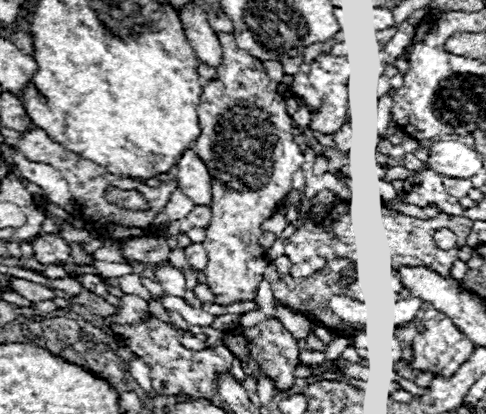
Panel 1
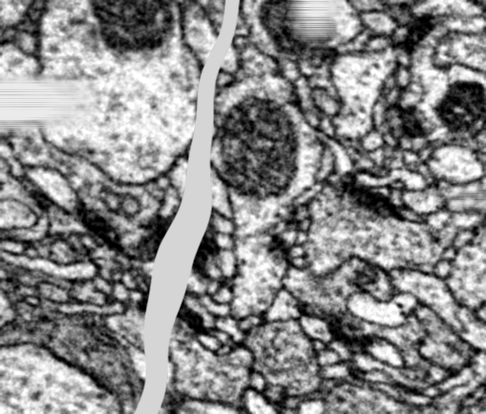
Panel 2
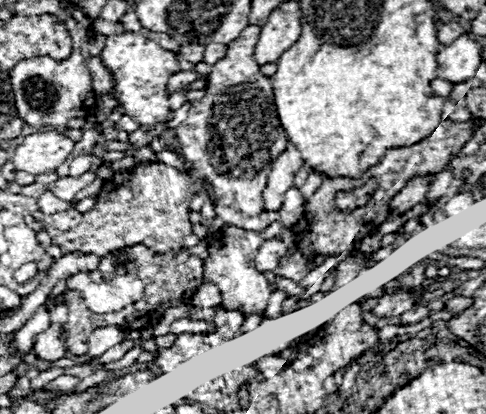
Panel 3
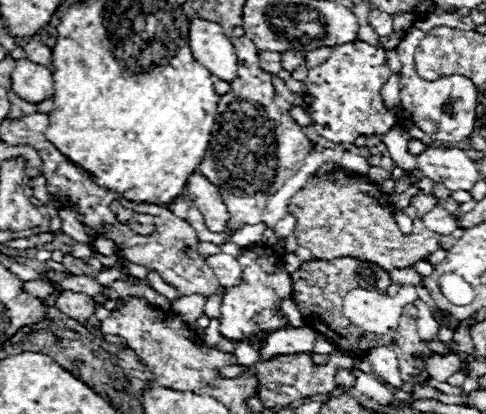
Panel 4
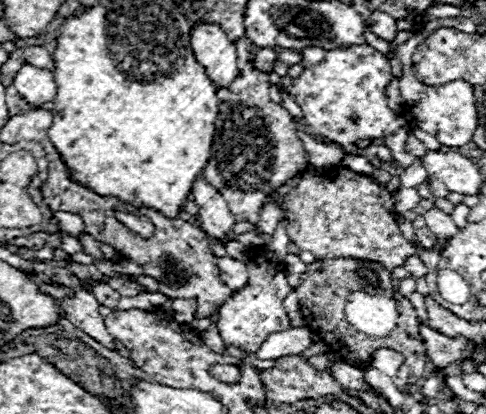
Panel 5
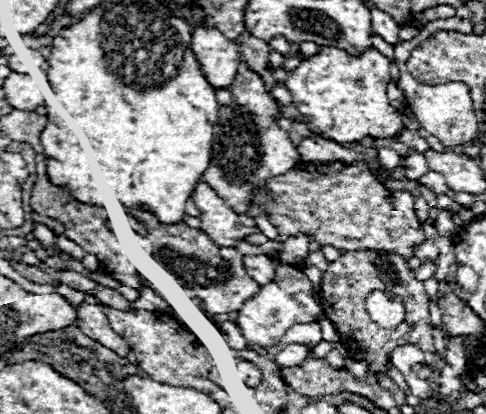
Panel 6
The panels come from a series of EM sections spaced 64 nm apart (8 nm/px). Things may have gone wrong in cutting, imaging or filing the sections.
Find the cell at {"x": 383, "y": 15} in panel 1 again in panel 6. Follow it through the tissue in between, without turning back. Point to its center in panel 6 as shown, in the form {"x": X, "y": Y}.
{"x": 384, "y": 25}

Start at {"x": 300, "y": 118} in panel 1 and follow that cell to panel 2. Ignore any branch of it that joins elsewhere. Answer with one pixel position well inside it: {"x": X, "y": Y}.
{"x": 329, "y": 107}

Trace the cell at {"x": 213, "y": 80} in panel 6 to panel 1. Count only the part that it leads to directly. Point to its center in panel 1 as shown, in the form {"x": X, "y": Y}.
{"x": 201, "y": 37}

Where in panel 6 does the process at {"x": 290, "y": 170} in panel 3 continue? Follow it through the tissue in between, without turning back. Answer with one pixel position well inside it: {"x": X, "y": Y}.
{"x": 219, "y": 220}

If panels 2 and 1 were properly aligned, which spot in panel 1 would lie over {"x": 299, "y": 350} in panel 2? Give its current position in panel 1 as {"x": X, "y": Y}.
{"x": 280, "y": 350}

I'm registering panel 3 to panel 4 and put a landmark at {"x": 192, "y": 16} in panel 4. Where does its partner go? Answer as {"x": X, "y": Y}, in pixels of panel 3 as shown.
{"x": 297, "y": 4}

